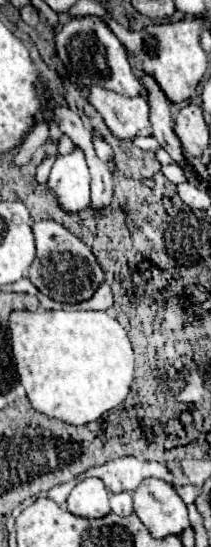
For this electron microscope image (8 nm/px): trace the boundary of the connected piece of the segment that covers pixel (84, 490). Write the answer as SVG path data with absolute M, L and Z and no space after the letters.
M86 477L76 483L72 493L68 495L66 509L80 517L104 517L110 513L108 491L98 477Z

